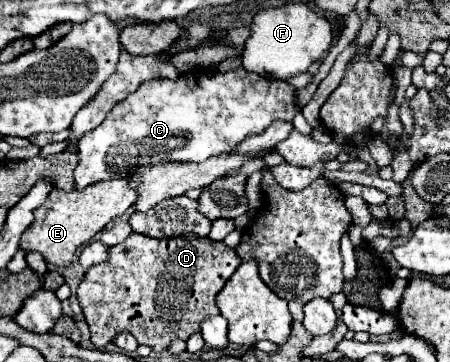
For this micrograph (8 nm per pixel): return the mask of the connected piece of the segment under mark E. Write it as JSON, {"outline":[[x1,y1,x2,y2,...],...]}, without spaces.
{"outline":[[132,174,126,178,116,180,104,180,98,184,92,184,84,190,60,190,54,188,48,194,48,200,36,208,34,222,30,224,28,232,24,232,20,240,22,250,38,250,46,262,52,262,56,266,68,266,74,260,76,250,86,244,94,234,98,234,108,222,122,216,134,202,136,202,136,188,132,186]]}

